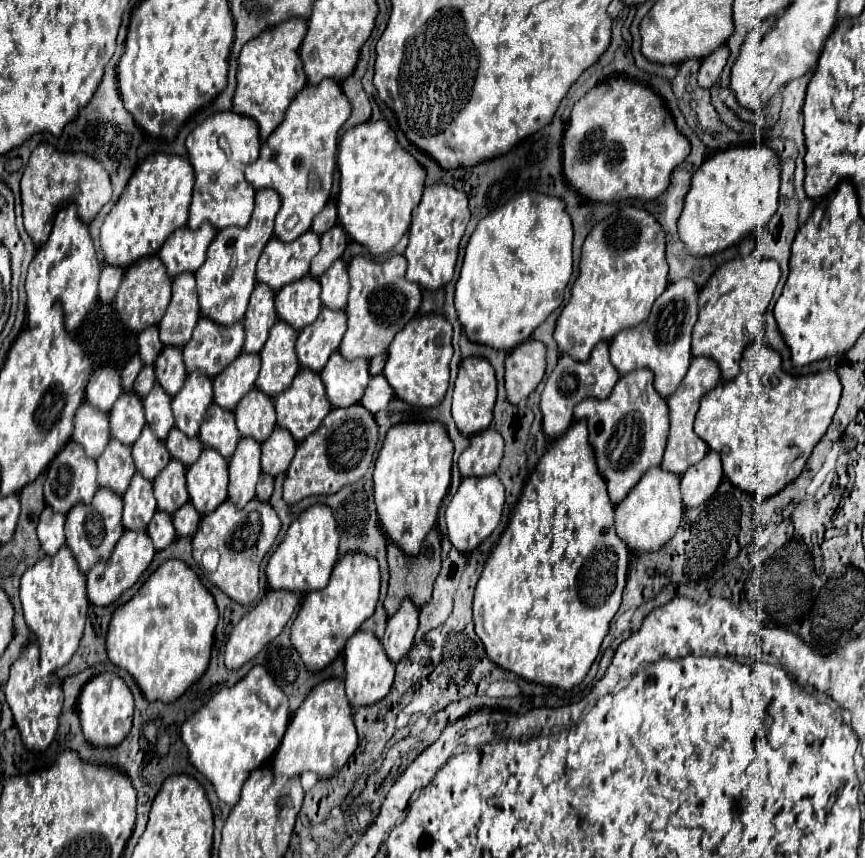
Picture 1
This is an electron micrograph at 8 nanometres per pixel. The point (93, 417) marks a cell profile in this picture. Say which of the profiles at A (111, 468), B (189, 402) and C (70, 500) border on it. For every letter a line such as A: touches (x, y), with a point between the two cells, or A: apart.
A: touches (103, 449)
B: apart
C: touches (83, 449)

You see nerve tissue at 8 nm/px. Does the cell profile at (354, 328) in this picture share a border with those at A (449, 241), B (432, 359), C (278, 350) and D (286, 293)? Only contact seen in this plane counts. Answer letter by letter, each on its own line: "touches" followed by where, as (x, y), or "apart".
A: touches (405, 274)
B: touches (398, 332)
C: apart
D: apart

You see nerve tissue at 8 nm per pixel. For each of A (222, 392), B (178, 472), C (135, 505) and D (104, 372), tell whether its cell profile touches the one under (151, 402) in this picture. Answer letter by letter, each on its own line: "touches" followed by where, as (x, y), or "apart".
A: apart
B: apart
C: apart
D: apart

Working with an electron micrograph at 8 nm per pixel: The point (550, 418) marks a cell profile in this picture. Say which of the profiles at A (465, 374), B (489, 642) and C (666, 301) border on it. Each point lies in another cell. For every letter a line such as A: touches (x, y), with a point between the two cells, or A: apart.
A: apart
B: touches (562, 434)
C: touches (610, 360)

